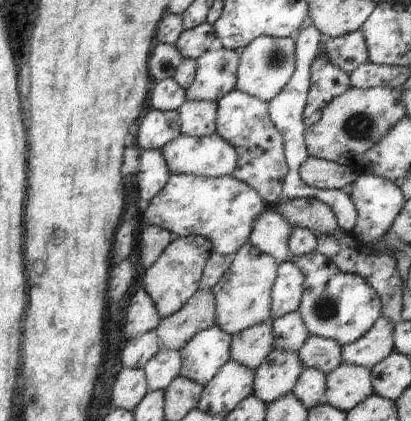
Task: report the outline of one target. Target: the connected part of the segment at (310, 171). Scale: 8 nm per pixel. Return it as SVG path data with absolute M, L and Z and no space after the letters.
M307 156L300 165L299 177L309 187L332 191L347 190L358 176L350 167Z

